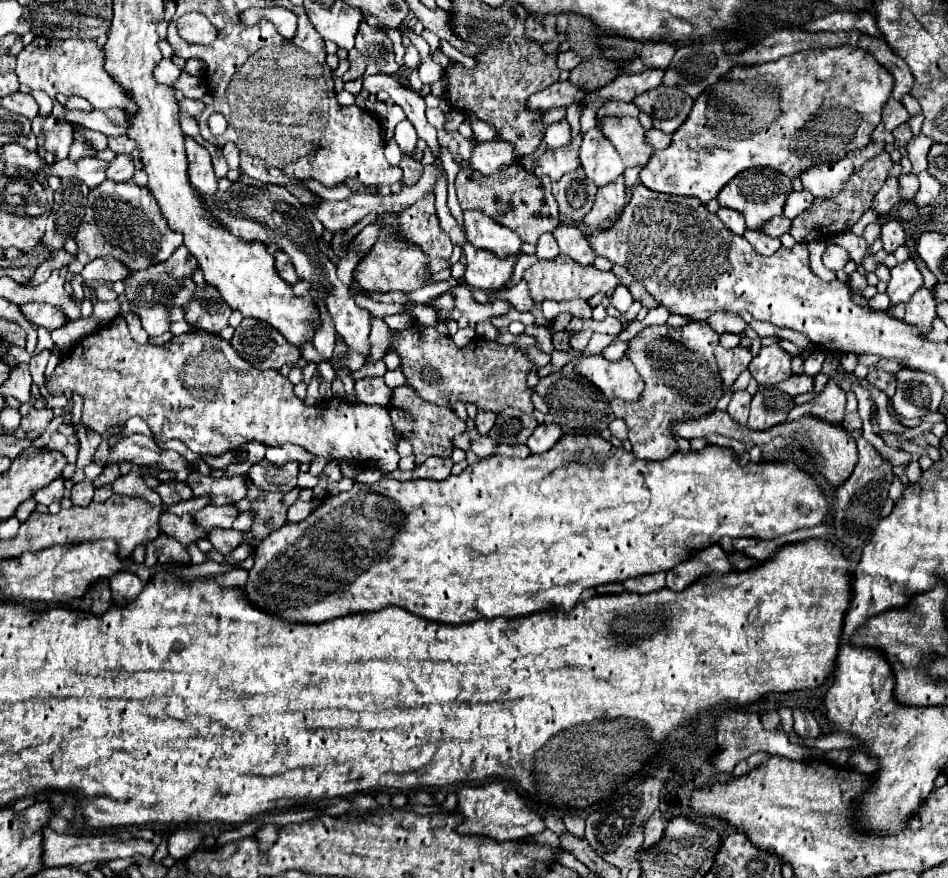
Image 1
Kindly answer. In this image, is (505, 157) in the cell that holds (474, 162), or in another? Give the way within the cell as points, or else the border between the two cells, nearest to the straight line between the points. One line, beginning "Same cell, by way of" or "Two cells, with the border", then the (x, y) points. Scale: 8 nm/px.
Same cell, by way of (490, 158)

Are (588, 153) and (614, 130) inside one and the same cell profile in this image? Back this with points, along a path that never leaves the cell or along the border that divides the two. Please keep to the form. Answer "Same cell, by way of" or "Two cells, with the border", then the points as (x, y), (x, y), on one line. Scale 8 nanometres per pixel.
Two cells, with the border (598, 125), (603, 134), (613, 143), (626, 168)

